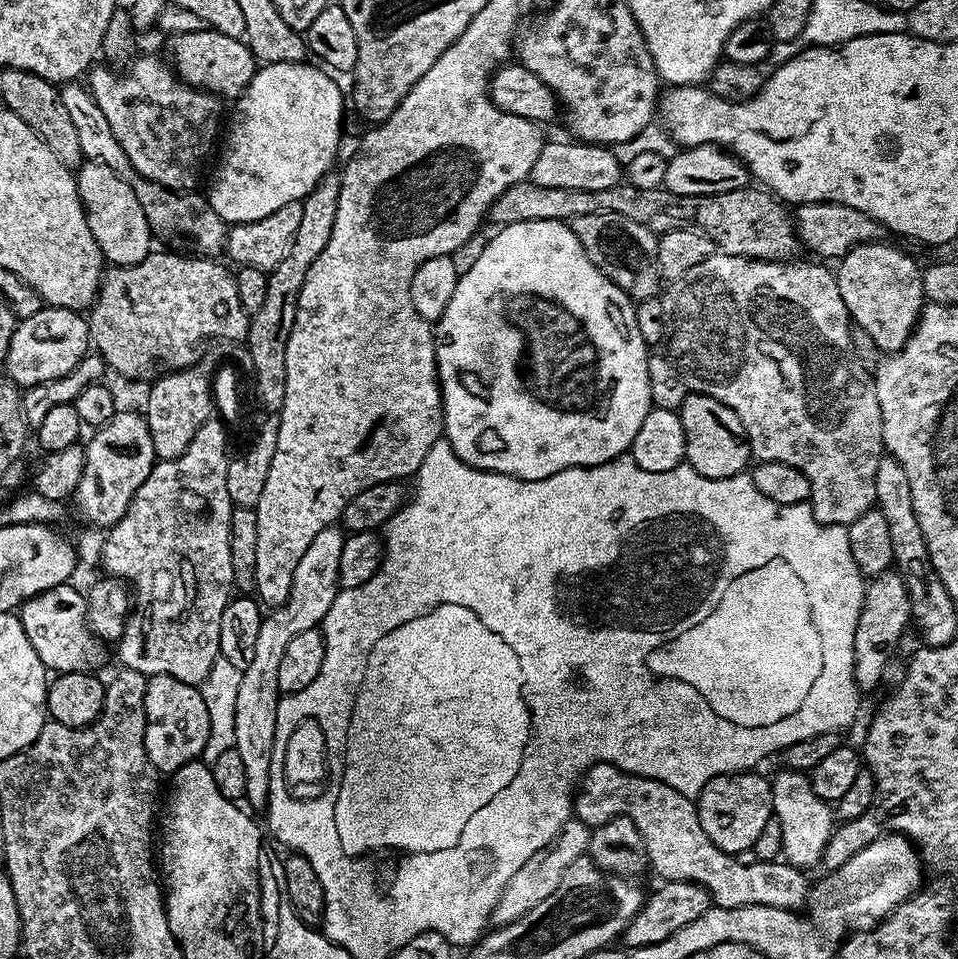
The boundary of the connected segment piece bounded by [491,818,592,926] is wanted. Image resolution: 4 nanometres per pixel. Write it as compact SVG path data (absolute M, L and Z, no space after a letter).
M573 818L561 826L560 832L554 837L552 843L541 852L536 852L534 858L529 858L517 870L514 878L510 878L510 882L506 882L492 911L491 923L499 926L514 922L518 918L522 918L522 914L534 910L534 906L538 906L538 902L550 898L550 894L554 894L554 890L558 890L560 875L566 870L566 866L570 866L570 862L574 862L574 858L587 853L591 837L592 829L586 827L581 820Z

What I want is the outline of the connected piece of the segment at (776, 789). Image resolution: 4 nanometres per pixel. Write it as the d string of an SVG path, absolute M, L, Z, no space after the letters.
M780 770L775 774L771 777L772 815L782 826L783 859L798 869L809 870L823 861L824 847L834 827L833 805L815 793L809 773Z

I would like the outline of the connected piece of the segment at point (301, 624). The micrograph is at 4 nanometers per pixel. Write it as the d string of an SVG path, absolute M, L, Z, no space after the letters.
M333 526L324 528L315 536L314 542L310 542L306 554L302 554L302 559L294 570L294 583L290 586L286 602L271 609L264 616L262 626L258 630L254 658L250 666L246 666L246 670L242 672L238 699L234 705L234 742L246 770L244 800L249 809L264 810L268 806L274 730L282 695L278 686L278 666L282 662L282 654L286 654L286 645L297 634L302 634L302 630L323 625L330 606L334 606L334 598L341 589L338 558L342 558L344 537L345 533L339 527Z

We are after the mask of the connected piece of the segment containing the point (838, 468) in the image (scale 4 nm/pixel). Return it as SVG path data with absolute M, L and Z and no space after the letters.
M714 254L706 258L706 262L698 262L694 270L686 270L682 278L671 281L667 285L668 296L663 297L668 315L668 334L666 337L666 352L676 363L678 370L686 378L692 392L700 392L703 396L718 398L738 418L742 418L742 426L748 435L753 457L757 461L786 462L786 466L794 466L794 470L802 470L806 478L810 478L812 499L810 511L820 524L835 524L847 526L853 524L862 514L876 508L875 478L878 464L886 455L884 439L882 438L882 410L878 406L878 394L873 373L868 372L858 360L851 341L850 317L846 310L846 302L842 302L842 294L838 294L838 282L835 271L831 267L823 268L823 263L796 264L797 262L769 262L766 260L751 260L745 256L726 256Z

